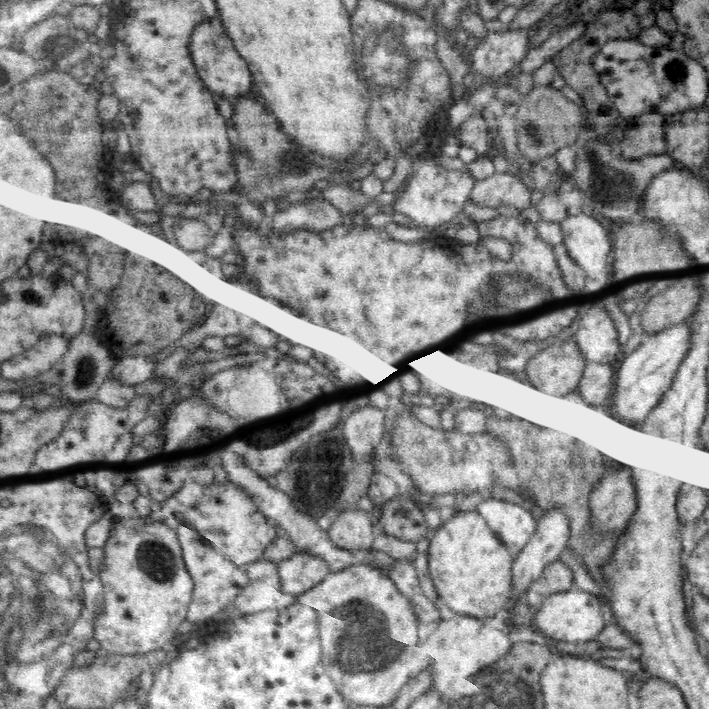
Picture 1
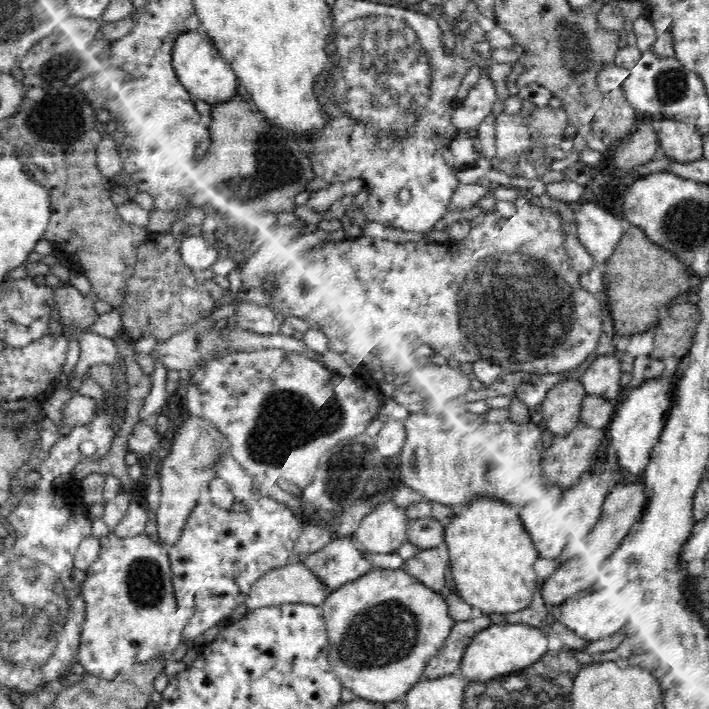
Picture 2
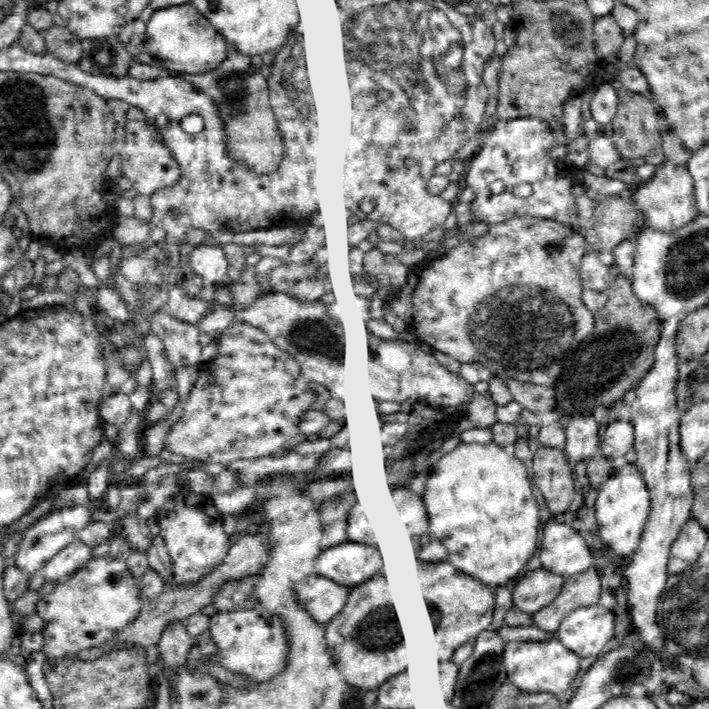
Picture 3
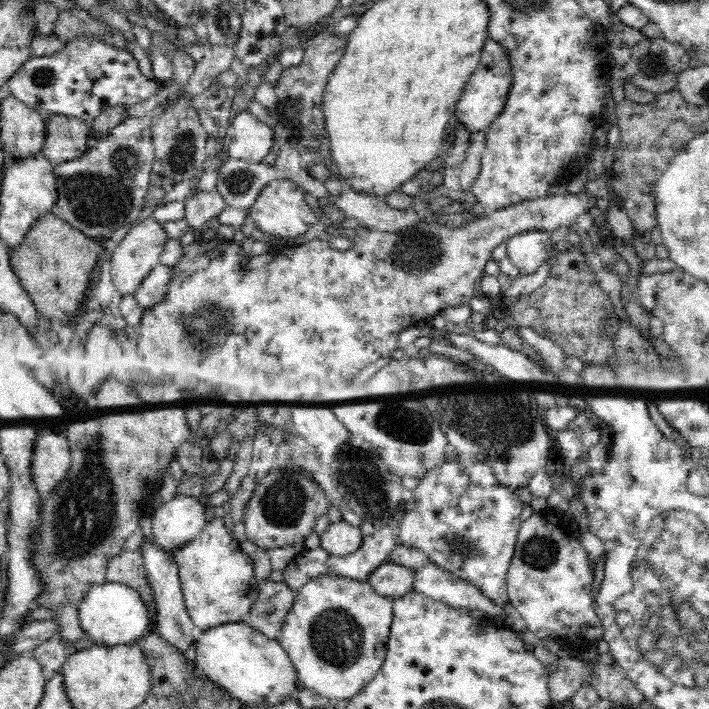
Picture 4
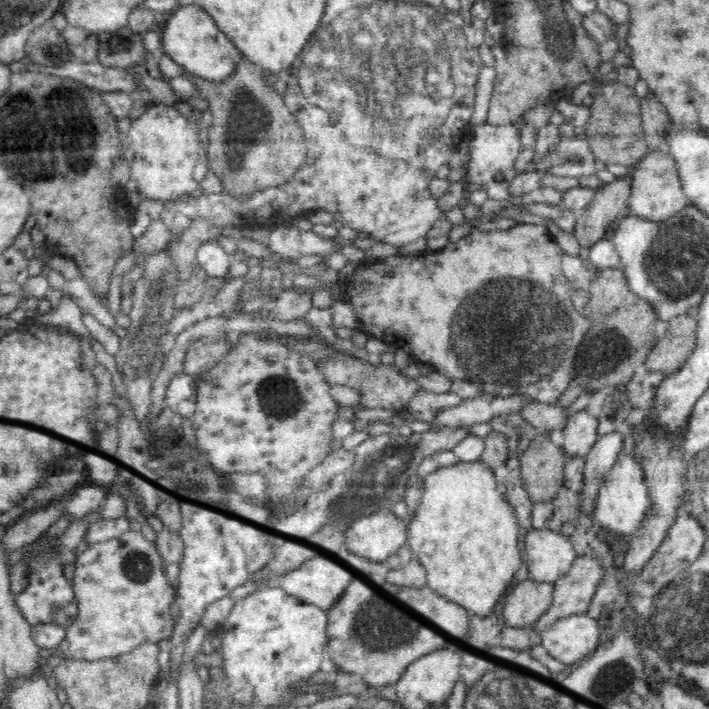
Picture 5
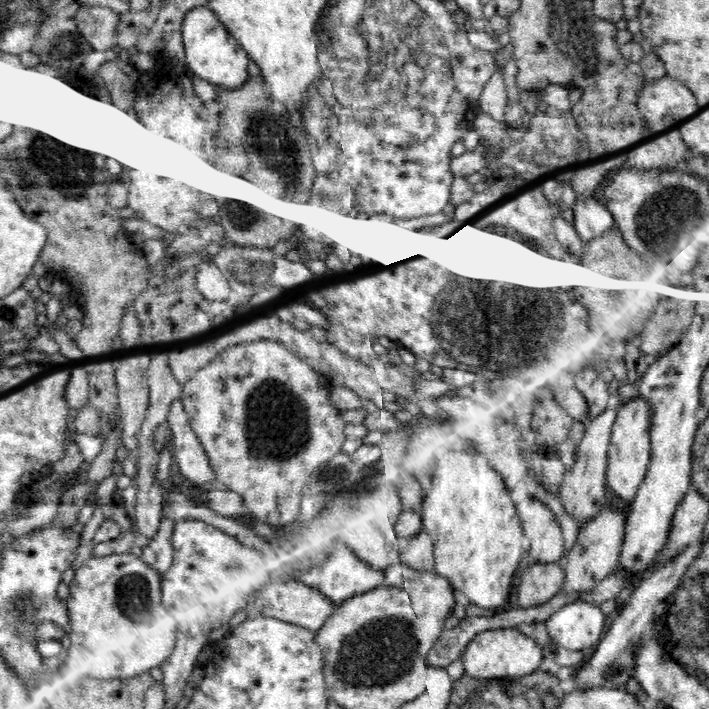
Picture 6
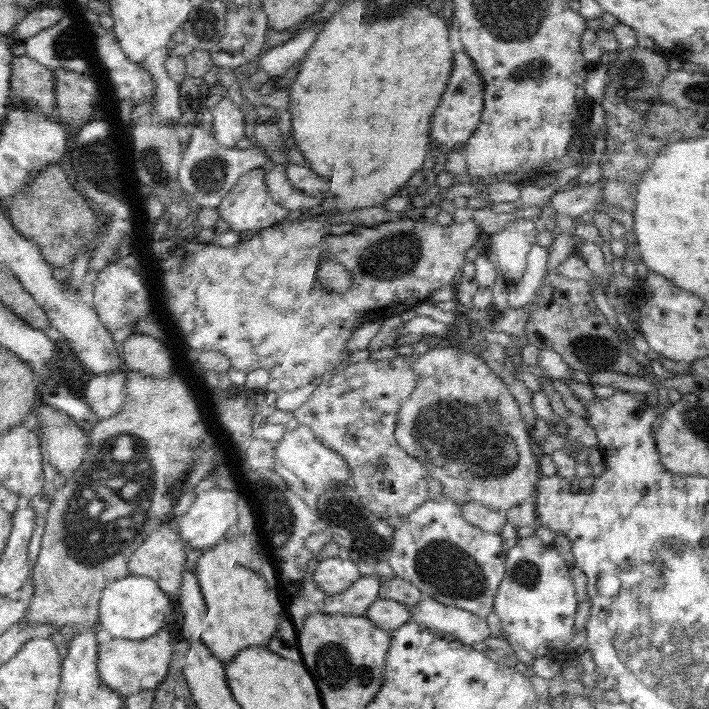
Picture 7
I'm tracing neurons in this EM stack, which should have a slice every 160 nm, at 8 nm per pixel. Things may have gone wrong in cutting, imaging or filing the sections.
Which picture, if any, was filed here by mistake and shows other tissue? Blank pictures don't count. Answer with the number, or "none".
none

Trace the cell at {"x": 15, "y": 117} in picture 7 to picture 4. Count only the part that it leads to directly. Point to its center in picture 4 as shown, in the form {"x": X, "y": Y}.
{"x": 27, "y": 187}

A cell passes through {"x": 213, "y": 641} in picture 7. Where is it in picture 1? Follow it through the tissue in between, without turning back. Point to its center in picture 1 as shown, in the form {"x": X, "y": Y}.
{"x": 471, "y": 568}

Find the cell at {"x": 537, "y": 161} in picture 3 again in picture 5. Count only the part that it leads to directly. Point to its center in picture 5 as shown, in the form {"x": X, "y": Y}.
{"x": 493, "y": 152}

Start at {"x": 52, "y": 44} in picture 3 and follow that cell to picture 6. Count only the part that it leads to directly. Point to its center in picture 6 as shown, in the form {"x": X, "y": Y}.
{"x": 98, "y": 25}

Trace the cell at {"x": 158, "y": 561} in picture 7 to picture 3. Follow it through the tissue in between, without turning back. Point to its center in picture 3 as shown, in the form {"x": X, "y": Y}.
{"x": 539, "y": 589}

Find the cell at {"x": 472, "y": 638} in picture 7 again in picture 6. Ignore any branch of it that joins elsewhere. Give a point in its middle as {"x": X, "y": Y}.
{"x": 294, "y": 603}

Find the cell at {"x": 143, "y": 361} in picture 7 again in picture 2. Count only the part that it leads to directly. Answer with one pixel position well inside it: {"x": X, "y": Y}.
{"x": 561, "y": 411}

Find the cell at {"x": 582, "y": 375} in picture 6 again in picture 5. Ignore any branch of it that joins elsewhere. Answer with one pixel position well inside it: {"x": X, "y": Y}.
{"x": 581, "y": 431}

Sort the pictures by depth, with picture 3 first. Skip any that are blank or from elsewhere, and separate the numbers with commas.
3, 5, 6, 2, 1, 4, 7

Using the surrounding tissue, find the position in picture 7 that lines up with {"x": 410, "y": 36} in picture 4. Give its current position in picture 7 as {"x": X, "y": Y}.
{"x": 388, "y": 47}

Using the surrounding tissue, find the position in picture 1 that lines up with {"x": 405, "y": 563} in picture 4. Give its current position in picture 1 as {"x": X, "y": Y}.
{"x": 279, "y": 564}

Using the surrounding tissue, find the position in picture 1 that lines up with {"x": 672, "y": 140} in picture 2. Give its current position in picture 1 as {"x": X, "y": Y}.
{"x": 668, "y": 149}

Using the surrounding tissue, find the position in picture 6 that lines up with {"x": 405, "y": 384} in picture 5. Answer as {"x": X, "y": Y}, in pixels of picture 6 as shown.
{"x": 392, "y": 366}

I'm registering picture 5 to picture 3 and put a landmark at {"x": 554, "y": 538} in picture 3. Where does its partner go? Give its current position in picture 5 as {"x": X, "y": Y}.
{"x": 540, "y": 550}

